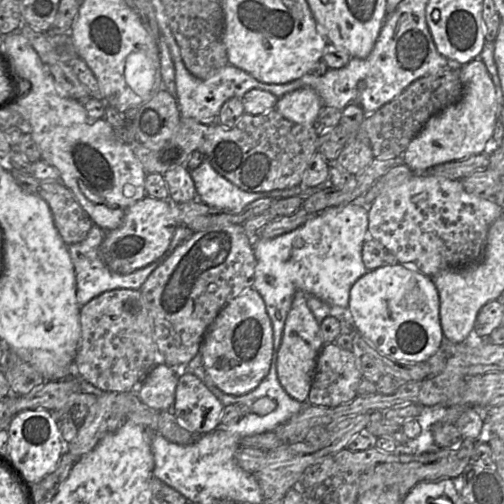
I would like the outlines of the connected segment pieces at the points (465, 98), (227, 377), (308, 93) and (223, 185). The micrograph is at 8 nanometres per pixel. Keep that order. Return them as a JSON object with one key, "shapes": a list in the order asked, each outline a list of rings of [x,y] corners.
{"shapes":[[[[475,59],[462,66],[460,70],[460,79],[463,84],[461,99],[430,117],[401,156],[401,162],[413,172],[428,172],[437,165],[488,152],[498,120],[494,83],[486,65],[481,60]]],[[[252,287],[232,299],[207,330],[200,347],[205,371],[223,393],[241,396],[254,390],[268,374],[273,353],[273,328],[261,295]]],[[[300,88],[278,98],[275,109],[287,120],[313,125],[324,104],[312,88]]],[[[207,158],[190,172],[198,200],[214,208],[239,213],[253,201],[262,198],[274,199],[273,191],[248,192],[240,189],[221,176]]]]}

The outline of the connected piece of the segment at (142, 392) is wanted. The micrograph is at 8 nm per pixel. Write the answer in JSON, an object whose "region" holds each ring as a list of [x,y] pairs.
{"region":[[[158,363],[151,368],[134,391],[148,407],[171,411],[175,401],[179,370],[165,363]]]}

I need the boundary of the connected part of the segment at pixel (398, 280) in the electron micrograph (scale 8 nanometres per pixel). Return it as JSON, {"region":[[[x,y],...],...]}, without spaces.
{"region":[[[412,264],[383,265],[367,271],[351,287],[348,311],[353,328],[367,339],[375,349],[390,359],[409,362],[427,362],[439,349],[443,331],[439,316],[440,300],[431,277],[422,274]]]}

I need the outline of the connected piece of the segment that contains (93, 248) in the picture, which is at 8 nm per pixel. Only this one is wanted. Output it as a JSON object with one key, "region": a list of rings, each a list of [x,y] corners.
{"region":[[[93,225],[87,237],[79,243],[68,246],[68,251],[72,260],[72,264],[76,277],[76,297],[80,307],[86,305],[95,297],[101,295],[106,291],[113,289],[133,289],[138,290],[145,283],[151,273],[156,270],[172,253],[175,249],[187,240],[194,232],[184,226],[180,225],[172,238],[168,250],[156,261],[152,262],[146,267],[135,270],[129,274],[120,274],[109,269],[103,262],[100,255],[100,246],[106,236],[106,231],[97,225]]]}

